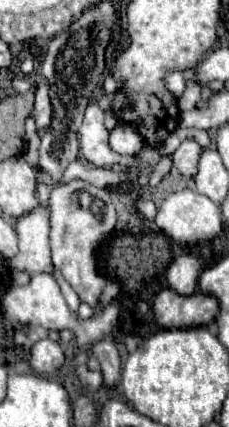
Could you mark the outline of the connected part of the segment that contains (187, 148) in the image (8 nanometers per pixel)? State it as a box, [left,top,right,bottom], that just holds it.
[172,141,202,179]

